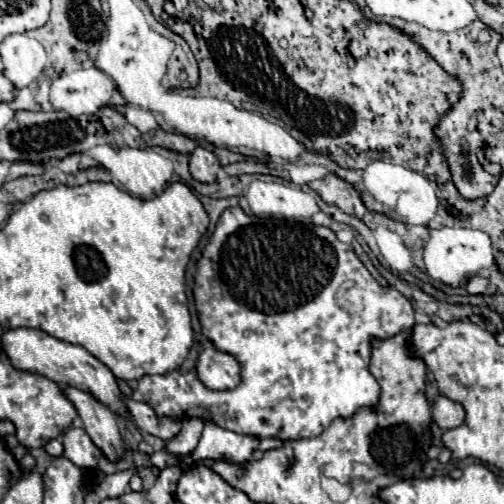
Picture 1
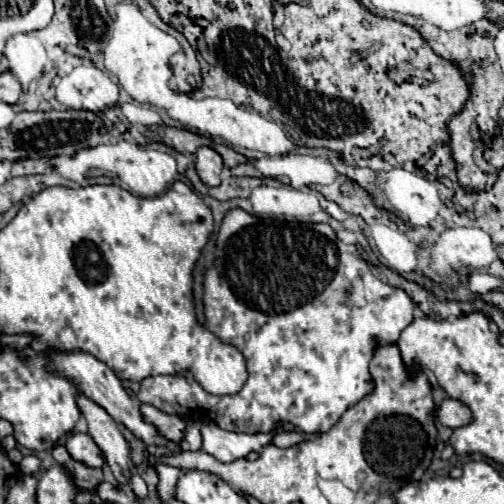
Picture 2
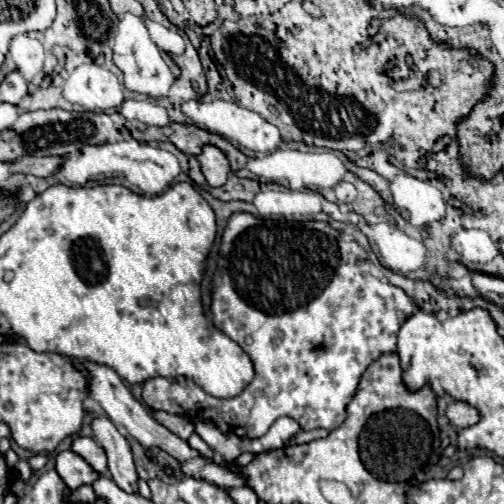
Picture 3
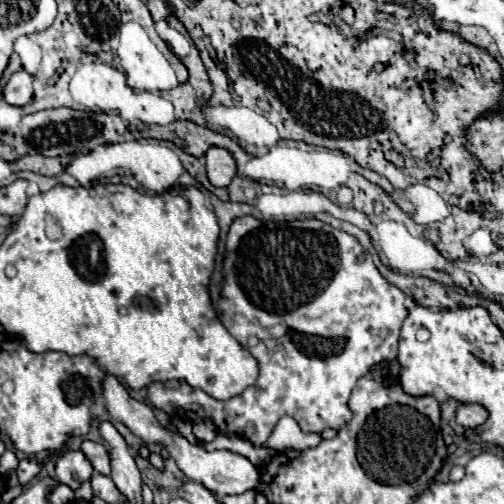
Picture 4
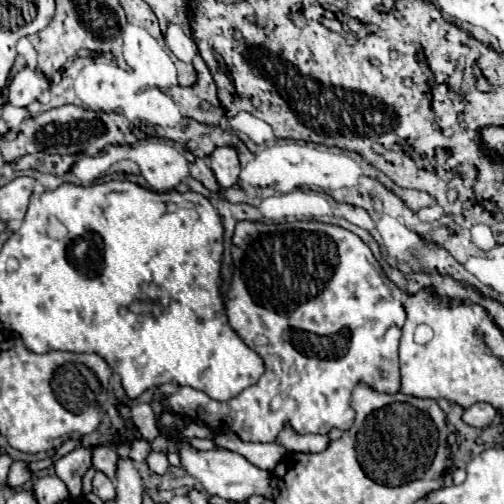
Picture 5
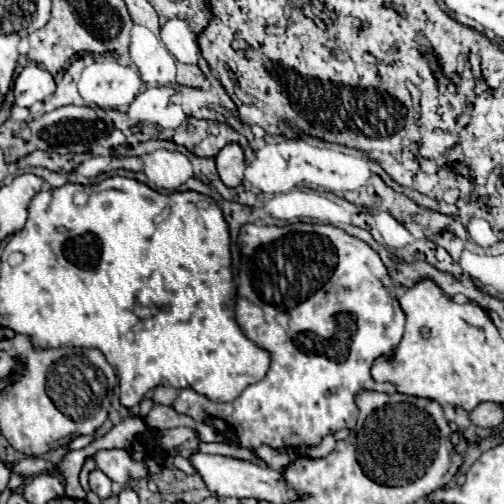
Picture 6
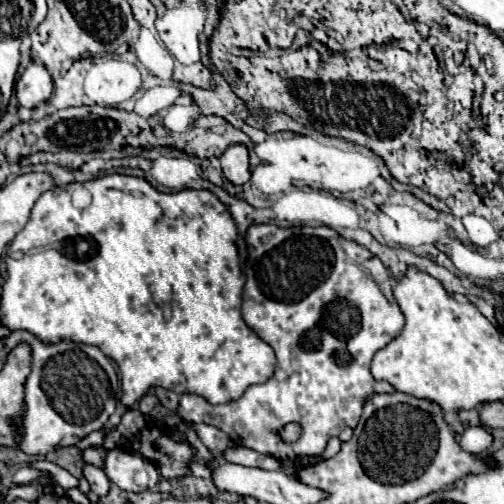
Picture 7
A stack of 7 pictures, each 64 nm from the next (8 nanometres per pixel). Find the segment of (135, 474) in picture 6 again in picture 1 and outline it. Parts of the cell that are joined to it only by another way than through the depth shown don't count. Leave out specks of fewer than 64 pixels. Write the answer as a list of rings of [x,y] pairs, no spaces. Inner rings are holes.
[[[70,426],[64,432],[62,444],[64,444],[64,456],[68,460],[72,460],[76,466],[88,468],[88,470],[98,466],[98,458],[100,458],[102,452],[94,446],[94,442],[90,440],[90,436],[82,428]]]

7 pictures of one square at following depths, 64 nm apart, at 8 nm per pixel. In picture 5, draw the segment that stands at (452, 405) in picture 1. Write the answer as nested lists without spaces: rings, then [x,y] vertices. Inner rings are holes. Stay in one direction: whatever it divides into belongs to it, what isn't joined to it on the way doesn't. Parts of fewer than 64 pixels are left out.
[[[484,402],[466,408],[464,414],[462,414],[462,420],[468,426],[474,426],[474,428],[486,428],[486,426],[492,424],[494,418],[496,418],[496,410],[490,404],[484,404]]]

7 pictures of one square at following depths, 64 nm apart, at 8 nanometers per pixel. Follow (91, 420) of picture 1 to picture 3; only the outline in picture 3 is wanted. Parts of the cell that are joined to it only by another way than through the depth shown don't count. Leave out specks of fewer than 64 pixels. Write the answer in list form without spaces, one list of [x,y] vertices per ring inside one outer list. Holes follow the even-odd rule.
[[[94,416],[90,426],[94,432],[94,440],[104,448],[108,456],[108,470],[112,474],[112,480],[126,492],[138,492],[138,474],[126,438],[116,430],[108,416]]]

